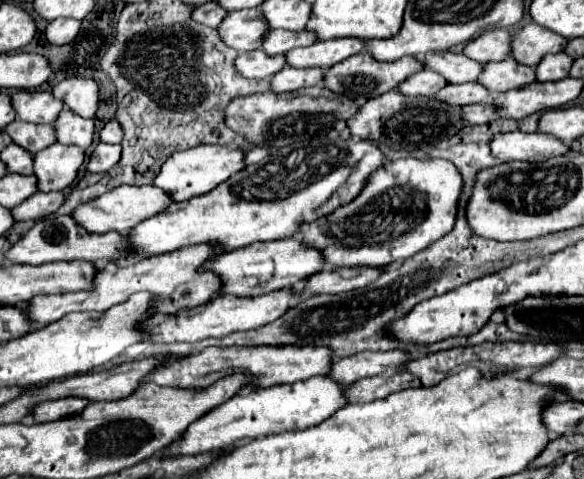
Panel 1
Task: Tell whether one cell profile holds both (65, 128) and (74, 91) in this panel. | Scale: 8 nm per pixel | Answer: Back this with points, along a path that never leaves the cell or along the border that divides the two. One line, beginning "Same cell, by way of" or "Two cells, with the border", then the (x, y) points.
Two cells, with the border (65, 107), (68, 107), (70, 110), (73, 110), (76, 114), (79, 114), (84, 118), (95, 118)

